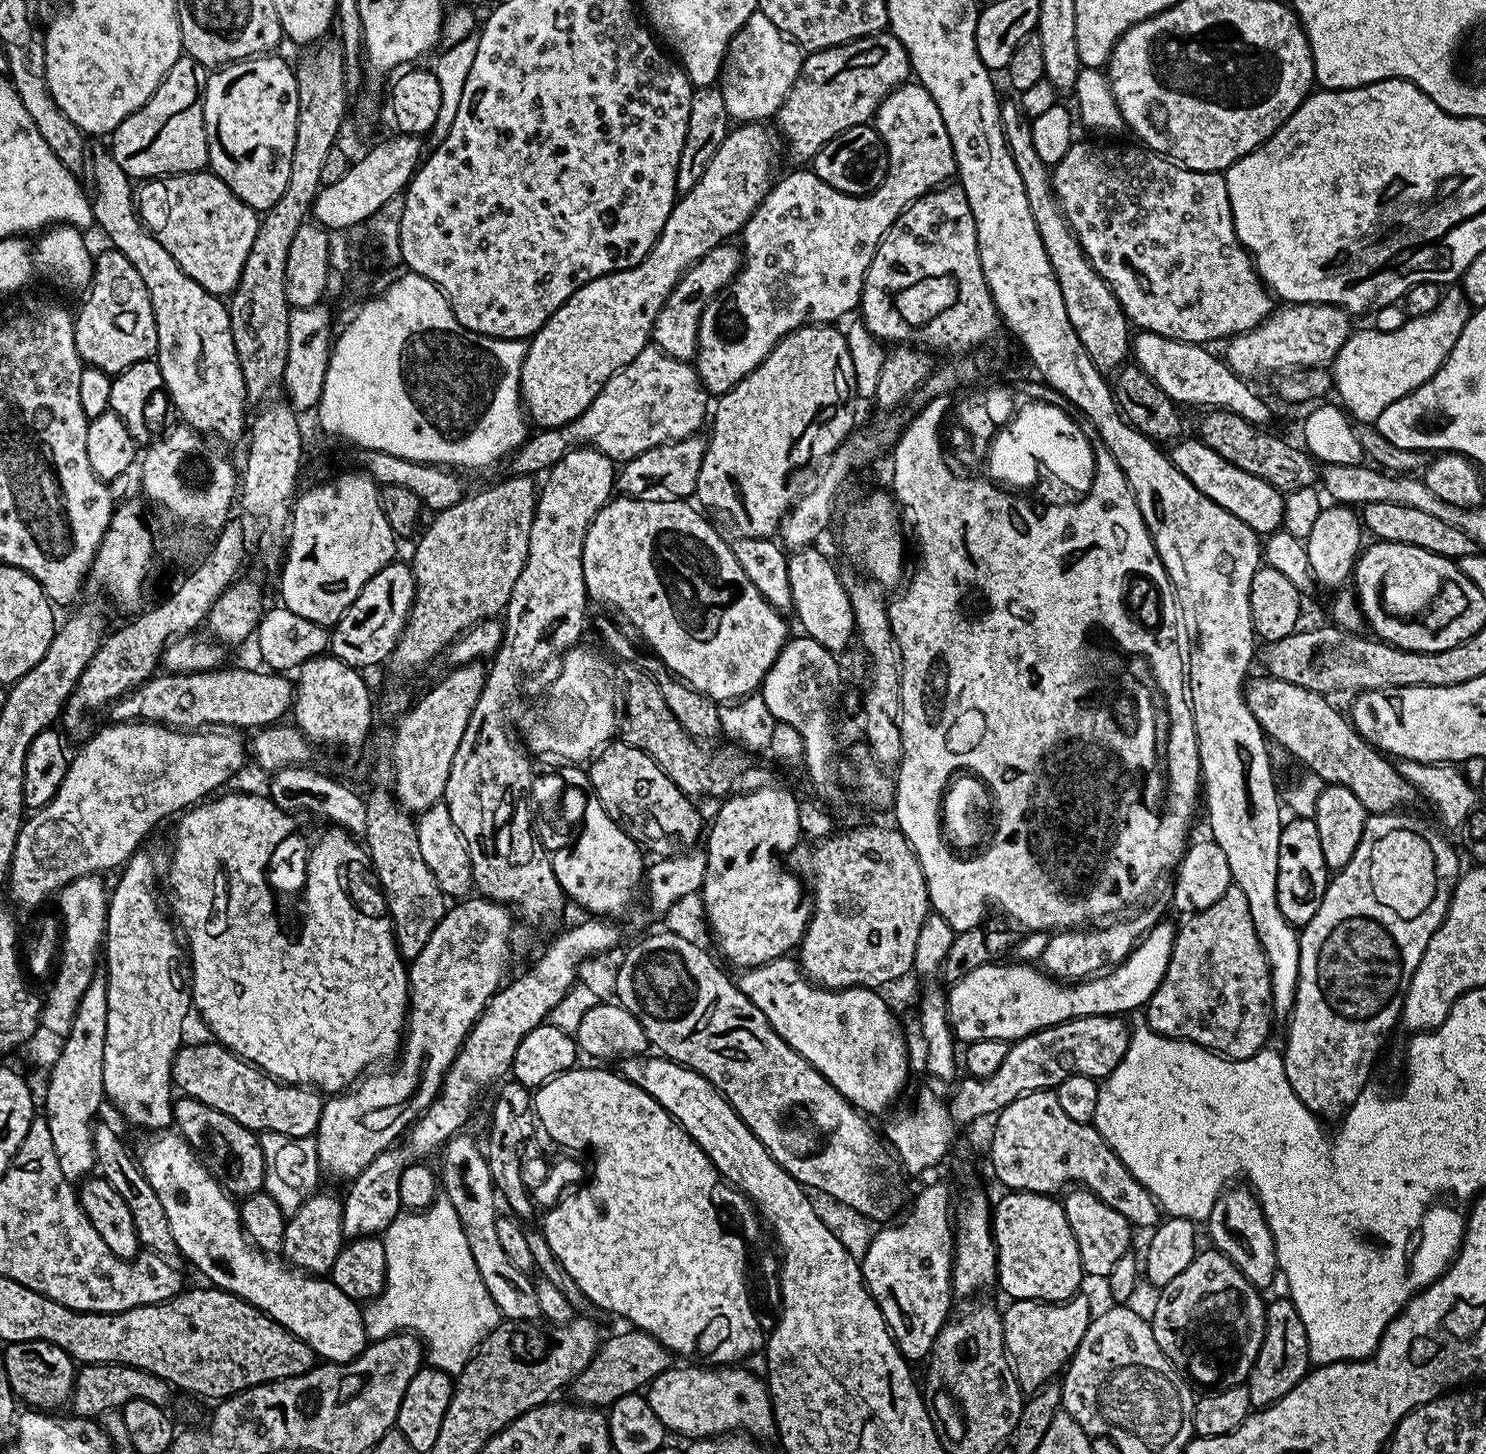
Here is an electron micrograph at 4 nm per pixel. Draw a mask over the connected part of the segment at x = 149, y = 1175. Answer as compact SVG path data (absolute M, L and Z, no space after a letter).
M168 1130L163 1134L153 1135L151 1139L145 1146L144 1153L138 1156L138 1163L150 1186L154 1186L154 1194L158 1194L162 1210L166 1210L166 1218L170 1218L170 1234L174 1234L180 1256L188 1259L208 1279L205 1281L209 1285L222 1288L225 1292L233 1292L235 1296L254 1305L259 1312L265 1312L274 1322L302 1338L302 1342L309 1344L321 1361L349 1364L351 1360L357 1360L370 1343L364 1329L361 1305L346 1298L346 1294L342 1294L342 1290L338 1290L338 1286L334 1286L331 1279L301 1272L300 1269L289 1266L283 1259L273 1258L254 1246L244 1234L237 1201L212 1177L208 1167L184 1141L183 1136Z

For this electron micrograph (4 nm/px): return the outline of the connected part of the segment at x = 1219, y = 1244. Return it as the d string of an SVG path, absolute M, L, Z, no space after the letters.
M1229 1186L1221 1192L1214 1202L1206 1221L1208 1236L1212 1239L1211 1247L1220 1252L1236 1269L1245 1276L1254 1287L1267 1290L1272 1279L1277 1279L1276 1247L1264 1207L1256 1199L1255 1192L1247 1186Z

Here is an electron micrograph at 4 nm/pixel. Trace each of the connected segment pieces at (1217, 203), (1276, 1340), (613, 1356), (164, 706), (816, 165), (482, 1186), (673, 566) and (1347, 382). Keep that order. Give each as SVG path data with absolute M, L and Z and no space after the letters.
M1074 142L1066 151L1065 157L1051 169L1052 189L1062 201L1063 216L1069 227L1076 235L1082 251L1093 270L1100 275L1109 289L1115 294L1128 320L1137 329L1154 334L1164 335L1166 338L1181 340L1184 343L1211 345L1211 340L1223 341L1248 332L1258 327L1262 321L1268 319L1274 311L1274 297L1264 287L1260 275L1256 272L1256 265L1249 252L1240 245L1238 234L1234 230L1234 218L1230 210L1230 194L1226 190L1223 175L1218 172L1195 172L1184 165L1169 160L1143 147L1115 148L1112 144L1080 144Z
M1283 1299L1276 1300L1273 1304L1271 1301L1265 1307L1264 1335L1259 1337L1258 1347L1246 1372L1246 1387L1252 1407L1256 1410L1268 1408L1274 1402L1286 1398L1286 1394L1290 1394L1290 1390L1294 1390L1294 1386L1298 1386L1298 1382L1302 1382L1302 1378L1310 1371L1306 1326L1302 1318L1298 1318L1298 1310L1293 1306L1291 1299Z
M627 1330L612 1336L601 1343L594 1354L590 1366L582 1370L570 1385L571 1399L581 1406L590 1408L607 1409L614 1401L631 1392L640 1392L647 1389L658 1374L673 1367L674 1356L662 1342L658 1342L650 1334L639 1330Z
M221 666L218 668L212 668L208 672L164 672L163 674L157 674L151 676L149 680L140 685L132 692L127 692L121 700L115 700L110 705L110 713L112 712L111 719L116 722L123 722L126 720L148 720L152 724L167 724L173 728L182 728L185 730L204 730L209 726L219 726L224 730L245 730L244 728L252 728L251 730L259 730L261 728L269 727L277 722L283 721L284 716L289 715L290 709L294 704L294 684L287 675L273 672L271 670L263 670L264 672L255 672L252 668L228 668L229 666Z
M871 123L850 126L842 130L830 142L826 142L810 161L821 185L838 190L847 196L868 196L882 182L888 173L888 151L882 138Z
M460 1132L444 1145L441 1158L441 1169L438 1172L443 1195L457 1211L463 1234L474 1257L474 1264L478 1267L478 1274L482 1274L482 1282L490 1298L494 1298L494 1306L498 1306L504 1320L539 1321L541 1313L532 1276L511 1264L499 1243L496 1233L496 1222L499 1218L496 1210L497 1197L487 1155L481 1147L479 1150L472 1137L466 1135L466 1132Z
M617 495L598 510L598 514L590 522L586 530L586 542L582 546L582 574L584 585L589 597L593 601L601 600L604 604L613 604L634 627L640 631L640 636L649 644L654 655L668 667L672 673L686 681L694 690L706 694L717 702L733 702L741 697L751 696L763 684L770 666L774 666L774 658L782 650L782 646L790 639L788 624L783 620L781 609L772 608L762 594L758 594L758 586L746 578L746 570L738 566L738 558L734 558L732 545L726 539L723 540L718 533L712 529L712 524L707 520L707 515L701 514L695 507L688 505L689 501L684 498L660 498L664 500L648 500L652 498L637 498L634 496Z
M1449 287L1445 292L1448 293L1441 298L1437 308L1432 308L1429 312L1424 312L1421 316L1390 329L1389 332L1383 332L1380 328L1353 331L1342 346L1342 350L1338 350L1335 360L1330 365L1334 392L1335 395L1340 395L1339 403L1353 421L1379 421L1382 410L1386 410L1390 402L1398 402L1398 398L1410 394L1415 388L1425 384L1442 366L1450 350L1454 350L1454 342L1458 342L1458 334L1462 334L1468 321L1470 305L1459 287Z

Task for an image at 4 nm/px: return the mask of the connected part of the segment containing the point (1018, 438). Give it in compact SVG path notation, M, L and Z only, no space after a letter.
M1026 401L1028 403L1019 408L1014 418L1000 428L1002 436L992 456L994 474L1010 482L1028 482L1034 476L1036 458L1040 458L1051 477L1053 475L1076 494L1088 492L1095 472L1091 439L1086 438L1075 420L1060 407L1042 401Z

